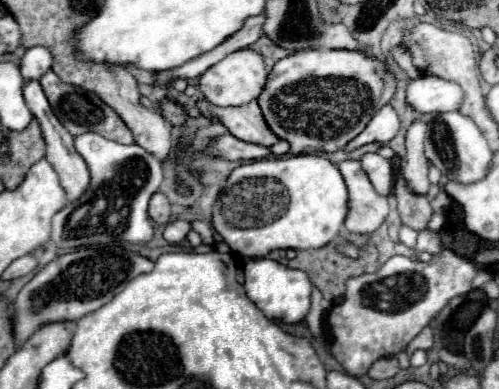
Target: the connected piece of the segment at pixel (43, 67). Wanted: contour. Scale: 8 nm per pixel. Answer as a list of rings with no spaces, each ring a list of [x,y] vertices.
[[[32,46],[26,50],[26,54],[22,56],[22,76],[24,80],[32,80],[32,78],[40,78],[42,74],[46,74],[54,64],[54,56],[50,54],[50,48],[46,46]]]

